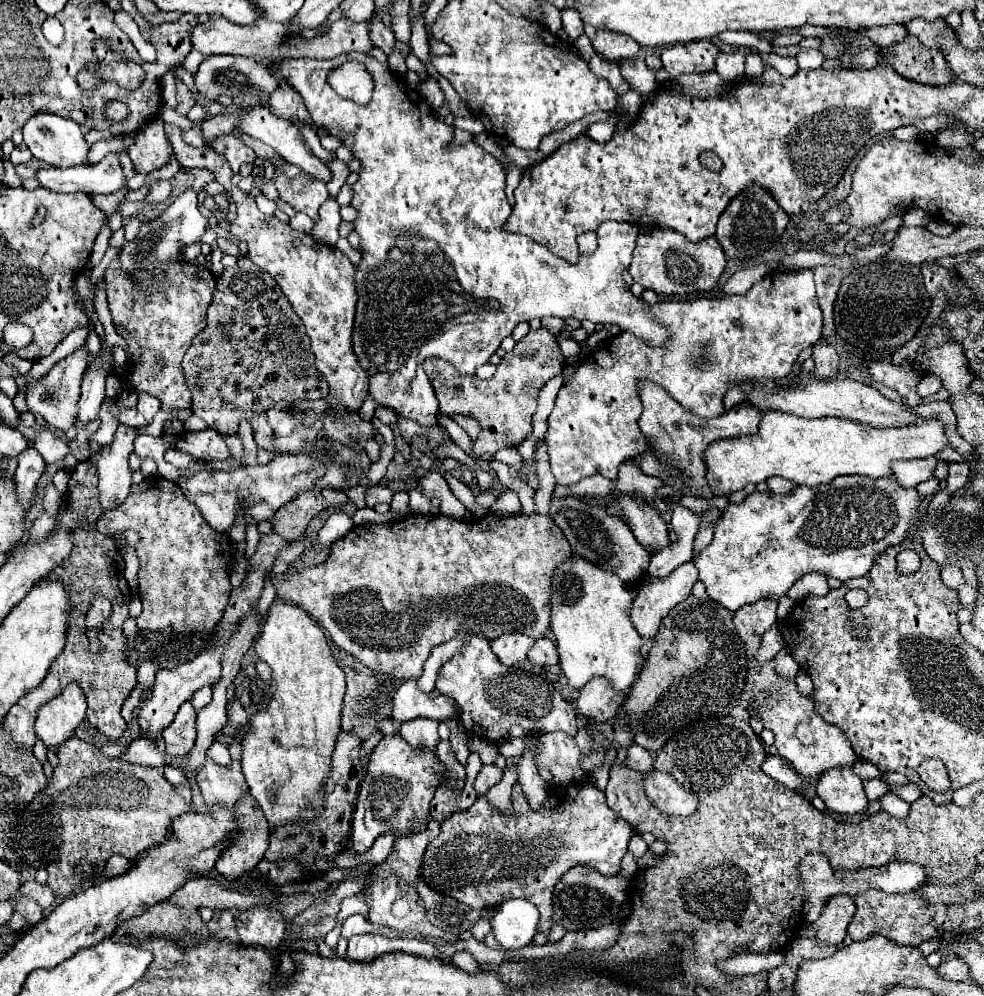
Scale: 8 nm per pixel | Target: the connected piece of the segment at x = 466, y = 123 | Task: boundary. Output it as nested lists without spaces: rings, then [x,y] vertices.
[[[475,116],[460,117],[454,119],[454,127],[466,130],[472,135],[479,134],[485,131],[484,125]]]

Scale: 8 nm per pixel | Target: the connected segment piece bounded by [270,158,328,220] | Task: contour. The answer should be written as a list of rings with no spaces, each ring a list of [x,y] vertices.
[[[270,160],[274,164],[274,186],[280,198],[296,212],[306,212],[312,220],[318,218],[318,208],[328,198],[326,184],[306,174],[302,168],[282,160]]]

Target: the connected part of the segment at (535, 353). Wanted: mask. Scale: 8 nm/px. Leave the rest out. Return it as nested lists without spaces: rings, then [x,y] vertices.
[[[540,328],[528,332],[520,342],[516,342],[514,350],[502,358],[494,378],[490,380],[462,376],[442,358],[426,358],[422,368],[436,390],[442,414],[466,414],[480,422],[482,434],[474,442],[474,454],[478,458],[488,458],[500,448],[518,446],[532,434],[532,416],[536,412],[538,392],[550,378],[562,372],[564,356],[560,354],[556,336],[546,328]]]

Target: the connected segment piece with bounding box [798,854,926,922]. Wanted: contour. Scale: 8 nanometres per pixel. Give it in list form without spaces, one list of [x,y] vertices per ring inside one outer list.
[[[808,854],[800,860],[798,864],[798,878],[800,878],[800,888],[802,888],[802,912],[804,918],[808,922],[818,920],[824,904],[838,894],[848,894],[848,896],[856,896],[860,892],[866,890],[882,890],[886,894],[904,894],[904,892],[912,892],[918,886],[922,886],[926,882],[926,870],[922,864],[914,864],[914,862],[890,862],[886,866],[880,868],[866,868],[866,870],[834,870],[830,866],[830,862],[824,858],[824,854]]]

